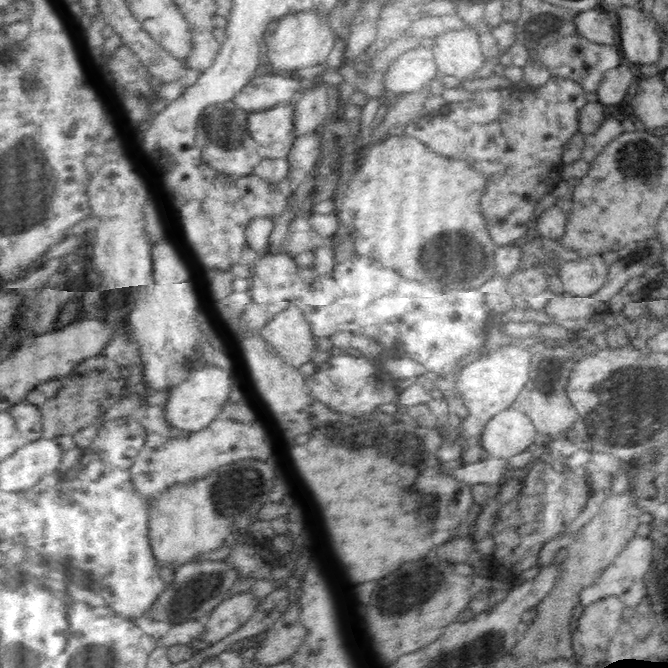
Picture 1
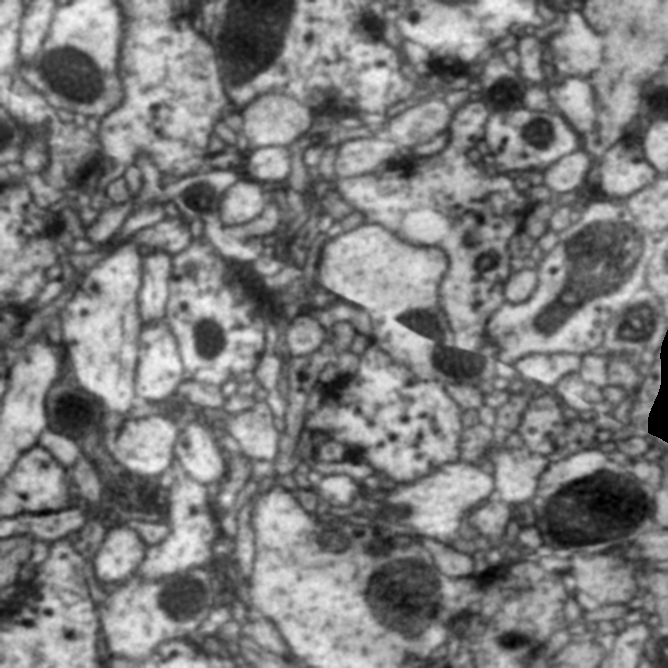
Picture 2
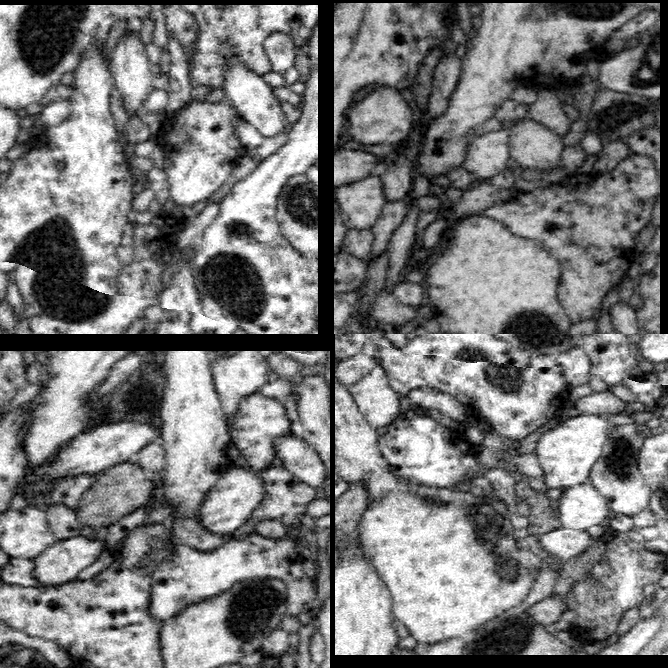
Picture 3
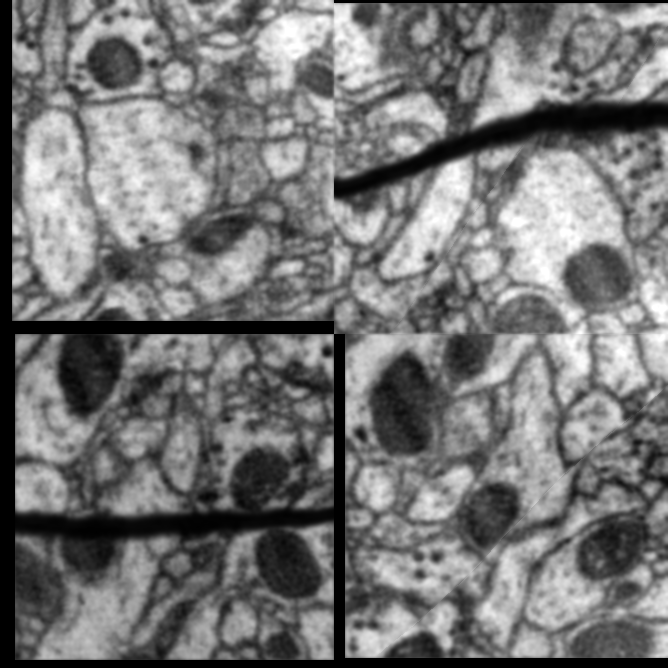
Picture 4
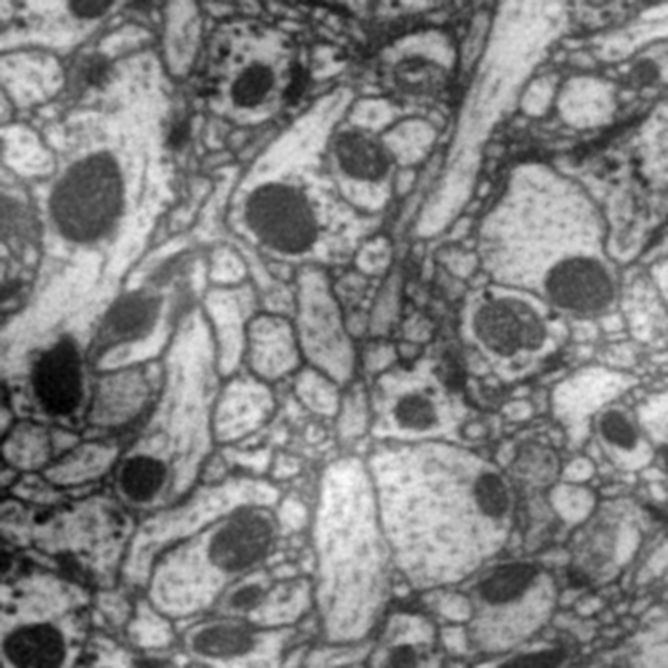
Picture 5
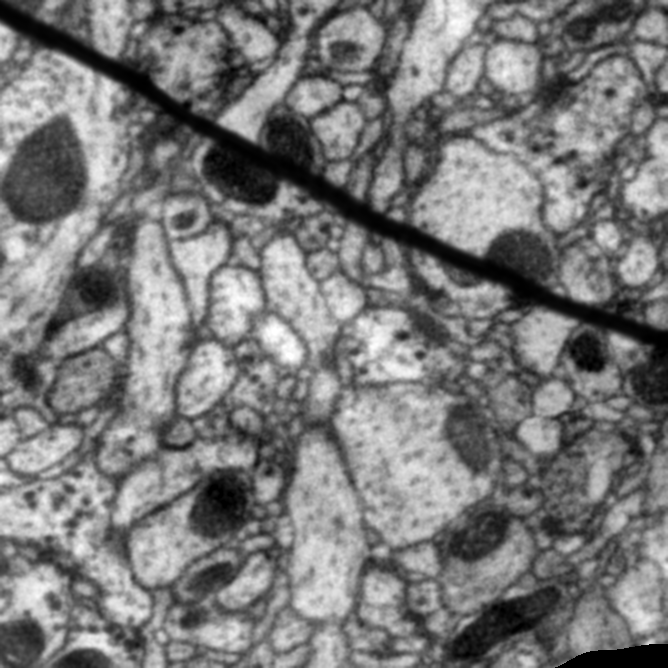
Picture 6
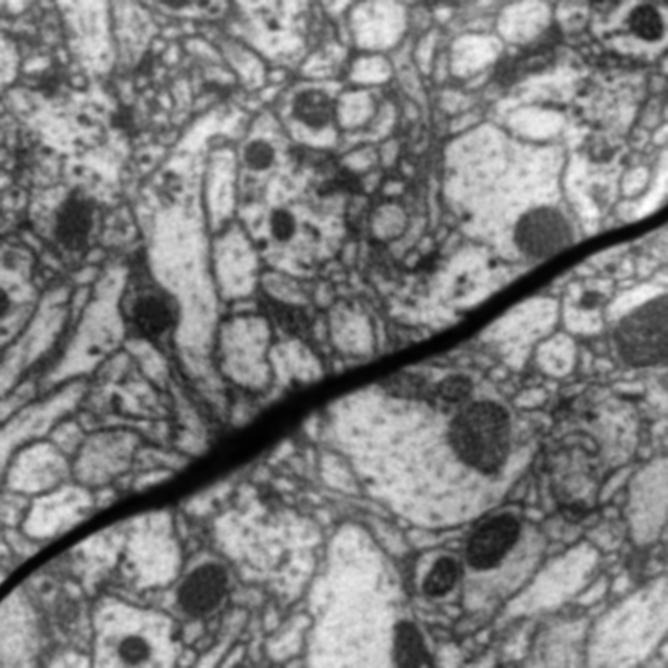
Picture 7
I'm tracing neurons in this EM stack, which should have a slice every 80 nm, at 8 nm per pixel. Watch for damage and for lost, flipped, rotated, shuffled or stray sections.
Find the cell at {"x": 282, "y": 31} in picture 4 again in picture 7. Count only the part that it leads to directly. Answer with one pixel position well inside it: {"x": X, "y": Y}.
{"x": 510, "y": 335}

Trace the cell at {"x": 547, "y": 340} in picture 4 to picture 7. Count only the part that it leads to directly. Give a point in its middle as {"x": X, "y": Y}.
{"x": 236, "y": 264}

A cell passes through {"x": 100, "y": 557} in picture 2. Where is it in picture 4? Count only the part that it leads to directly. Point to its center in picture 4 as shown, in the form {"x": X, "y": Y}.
{"x": 594, "y": 425}

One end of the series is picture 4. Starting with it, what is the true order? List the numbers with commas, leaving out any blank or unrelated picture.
4, 5, 6, 3, 1, 7, 2

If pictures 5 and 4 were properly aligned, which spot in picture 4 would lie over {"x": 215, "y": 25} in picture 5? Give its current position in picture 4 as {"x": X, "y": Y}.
{"x": 216, "y": 422}

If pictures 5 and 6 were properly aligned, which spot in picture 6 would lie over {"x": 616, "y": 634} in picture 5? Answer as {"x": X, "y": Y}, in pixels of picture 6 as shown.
{"x": 598, "y": 576}

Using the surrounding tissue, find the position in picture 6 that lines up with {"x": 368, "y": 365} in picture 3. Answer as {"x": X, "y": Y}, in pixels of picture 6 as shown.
{"x": 330, "y": 257}

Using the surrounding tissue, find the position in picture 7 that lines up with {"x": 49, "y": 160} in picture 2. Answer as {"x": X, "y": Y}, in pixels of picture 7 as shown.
{"x": 108, "y": 53}

